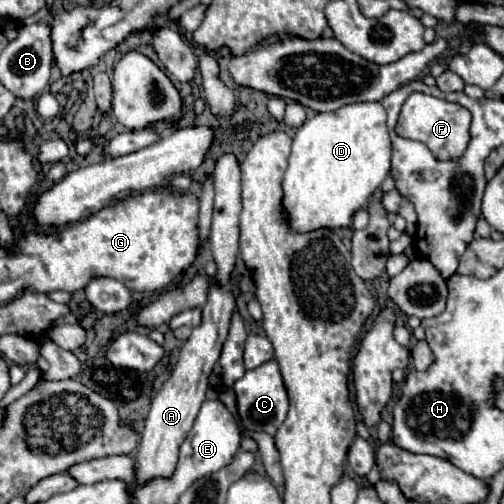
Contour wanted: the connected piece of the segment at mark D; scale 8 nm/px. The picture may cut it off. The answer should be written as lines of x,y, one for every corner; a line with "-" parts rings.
380,102
348,104
334,112
322,112
308,118
296,132
288,170
282,178
282,212
288,220
290,232
312,232
320,228
346,228
352,224
354,212
358,212
372,192
384,182
390,172
390,136
386,130
386,112

